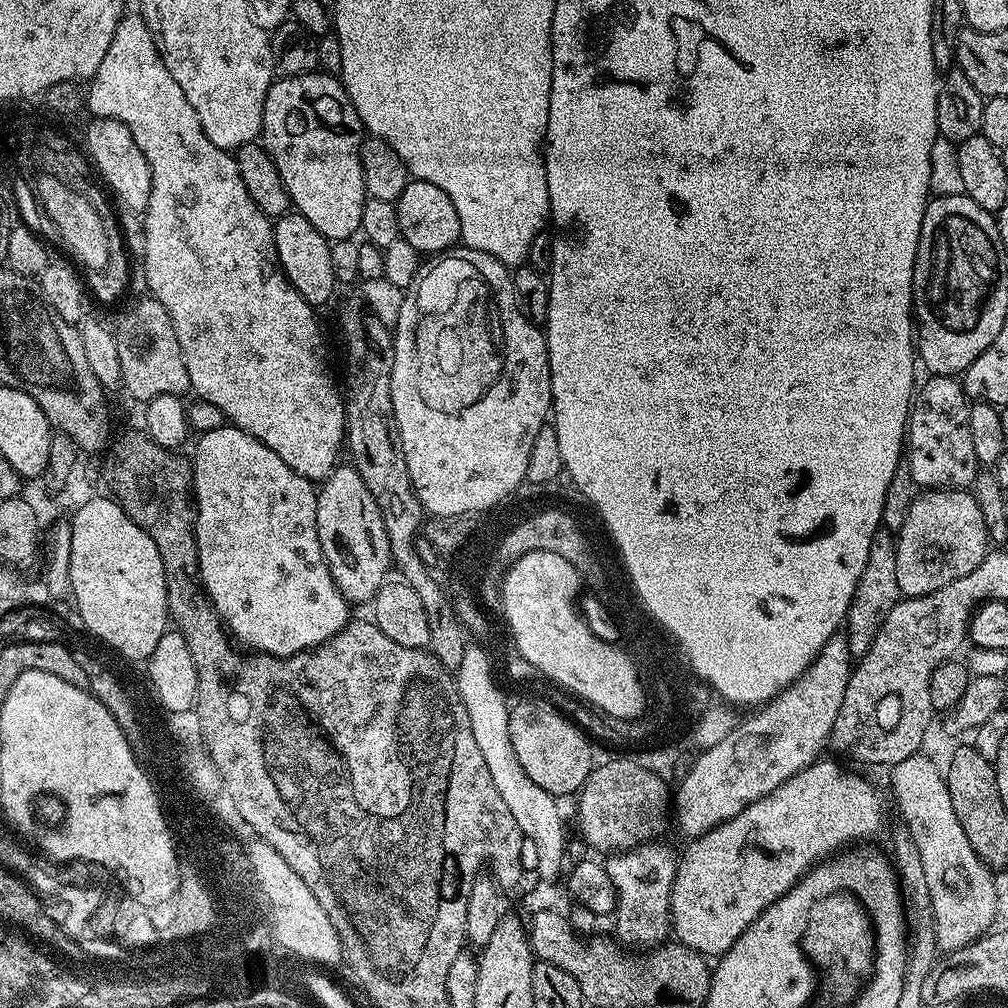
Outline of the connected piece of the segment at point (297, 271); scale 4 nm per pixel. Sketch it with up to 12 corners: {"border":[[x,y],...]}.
{"border":[[301,212],[275,217],[280,269],[308,304],[338,288],[332,245]]}

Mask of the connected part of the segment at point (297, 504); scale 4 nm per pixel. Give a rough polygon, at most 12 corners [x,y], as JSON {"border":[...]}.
{"border":[[240,428],[190,456],[196,568],[237,645],[350,622],[317,489]]}

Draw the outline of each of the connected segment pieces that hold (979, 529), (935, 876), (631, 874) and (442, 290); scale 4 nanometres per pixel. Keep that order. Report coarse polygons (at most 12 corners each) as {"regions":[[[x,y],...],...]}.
{"regions":[[[921,491],[895,541],[904,598],[990,551],[971,491]],[[919,752],[890,770],[943,948],[997,921],[995,873],[947,779]],[[642,843],[602,864],[615,939],[653,949],[672,932],[678,856]],[[420,264],[396,434],[429,517],[525,483],[552,410],[509,265]]]}

